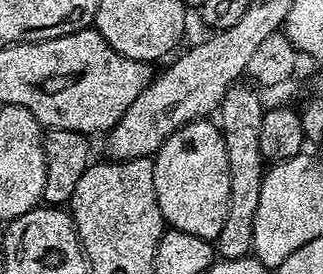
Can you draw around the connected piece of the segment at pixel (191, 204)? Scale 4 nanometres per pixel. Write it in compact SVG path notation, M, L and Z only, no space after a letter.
M213 121L186 122L153 155L154 187L163 223L169 229L216 240L228 217L228 152Z

